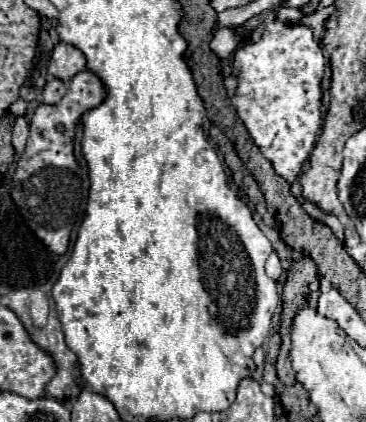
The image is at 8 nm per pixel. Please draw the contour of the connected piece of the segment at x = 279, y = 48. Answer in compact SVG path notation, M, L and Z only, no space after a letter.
M275 19L263 29L259 41L235 51L233 67L237 69L237 91L231 103L237 117L247 127L263 157L271 161L275 173L287 183L293 183L321 131L321 81L325 77L321 45L313 39L309 27Z

